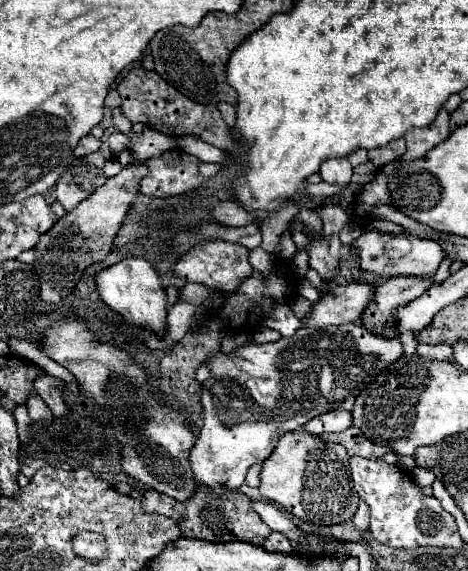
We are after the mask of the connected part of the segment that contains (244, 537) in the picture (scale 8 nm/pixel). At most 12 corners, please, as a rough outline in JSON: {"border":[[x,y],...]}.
{"border":[[198,487],[190,501],[144,491],[142,509],[184,537],[262,545],[270,527],[240,491]]}

